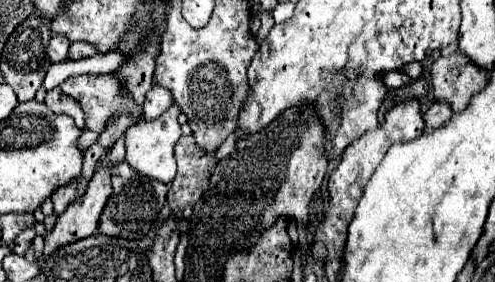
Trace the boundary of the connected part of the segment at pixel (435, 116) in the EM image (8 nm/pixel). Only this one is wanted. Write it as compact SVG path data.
M435 101L435 103L429 107L429 111L423 115L423 121L425 121L427 131L433 131L433 129L445 125L445 121L449 121L451 115L453 115L453 111L451 111L451 105L449 105L449 103L445 103L445 101L439 103L439 101Z

